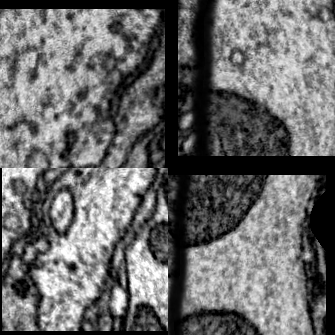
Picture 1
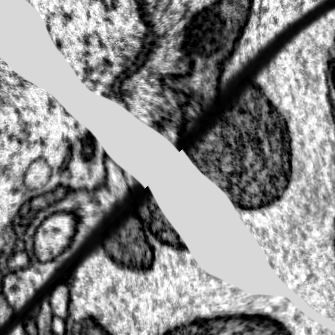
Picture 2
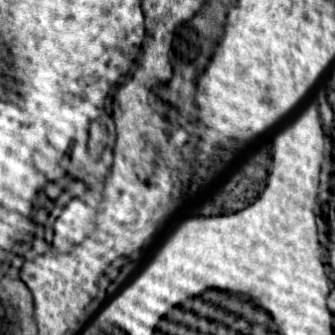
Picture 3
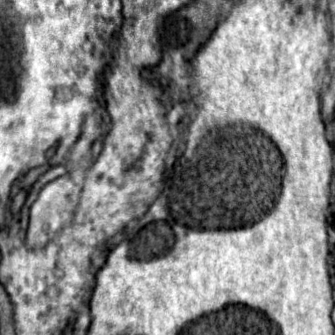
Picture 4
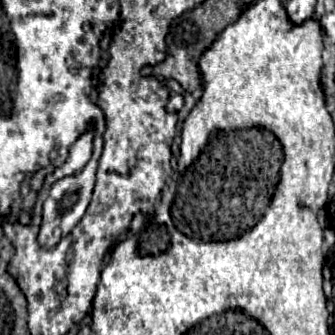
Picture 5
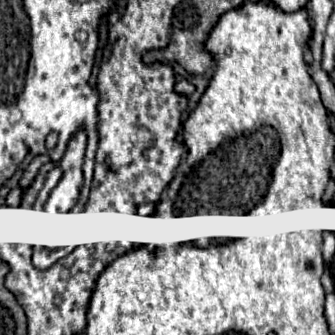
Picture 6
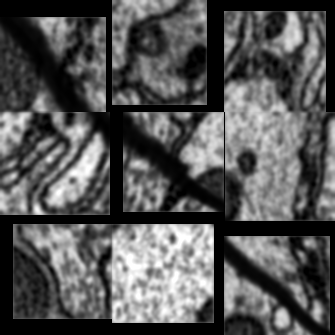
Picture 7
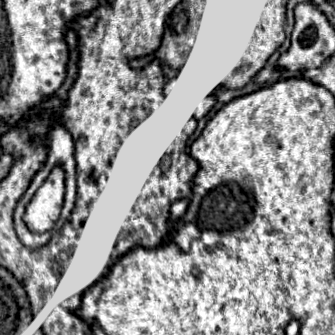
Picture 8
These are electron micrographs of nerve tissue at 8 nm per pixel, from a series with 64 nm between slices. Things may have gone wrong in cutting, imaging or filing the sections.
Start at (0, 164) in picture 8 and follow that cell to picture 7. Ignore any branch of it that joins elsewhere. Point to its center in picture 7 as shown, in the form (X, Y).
(43, 144)

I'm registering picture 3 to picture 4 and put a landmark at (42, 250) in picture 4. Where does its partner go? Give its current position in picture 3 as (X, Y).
(65, 258)

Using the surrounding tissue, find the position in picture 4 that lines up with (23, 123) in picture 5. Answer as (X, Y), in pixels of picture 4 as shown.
(26, 116)

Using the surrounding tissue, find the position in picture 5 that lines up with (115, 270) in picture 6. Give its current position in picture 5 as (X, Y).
(119, 257)

